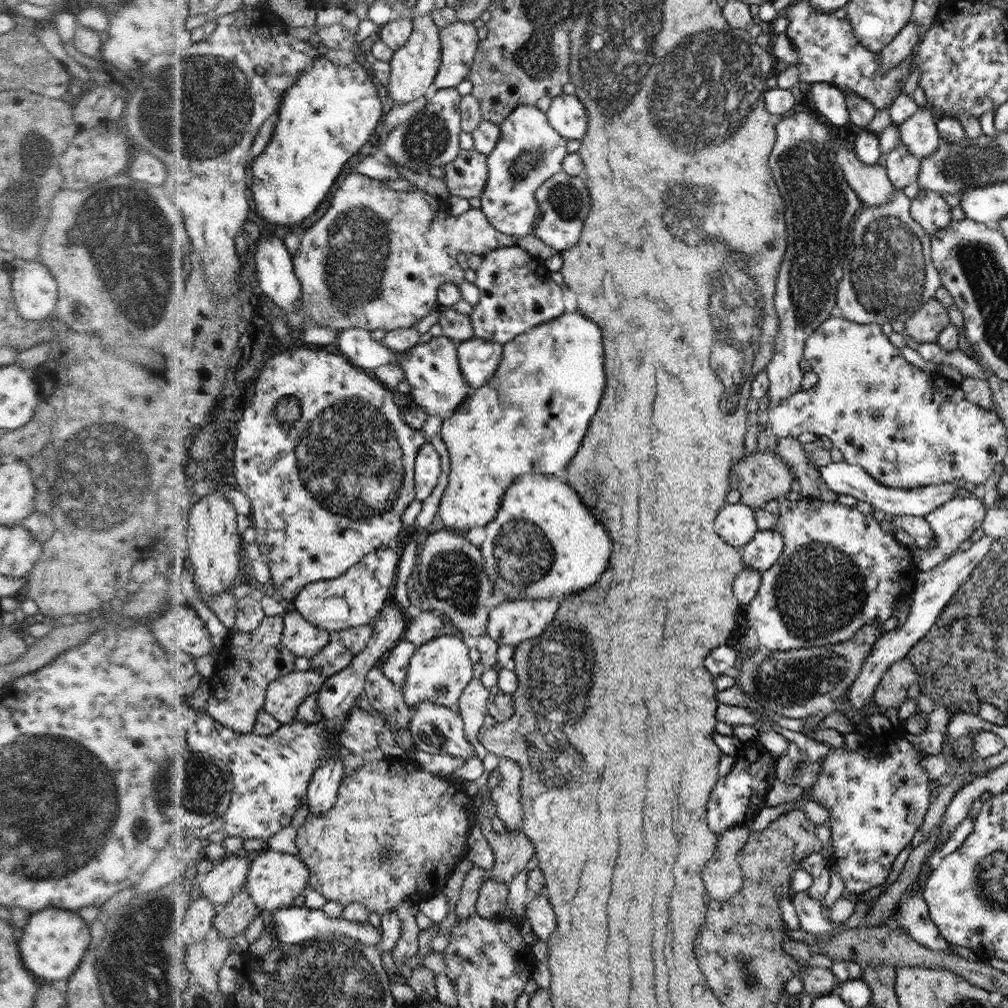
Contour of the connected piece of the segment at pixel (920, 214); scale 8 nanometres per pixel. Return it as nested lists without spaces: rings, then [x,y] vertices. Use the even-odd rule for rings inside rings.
[[[921,190],[911,201],[911,216],[922,227],[933,235],[952,224],[950,220],[950,206],[946,200],[930,190]]]

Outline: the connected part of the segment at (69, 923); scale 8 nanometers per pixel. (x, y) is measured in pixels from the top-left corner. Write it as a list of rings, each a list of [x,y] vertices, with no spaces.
[[[46,907],[31,913],[24,936],[17,944],[26,968],[37,977],[64,984],[80,966],[90,942],[90,928],[77,911]]]

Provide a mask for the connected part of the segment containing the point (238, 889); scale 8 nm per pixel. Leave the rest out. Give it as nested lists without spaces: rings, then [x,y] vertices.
[[[236,854],[228,855],[199,880],[197,894],[208,897],[222,911],[246,888],[250,869],[252,869],[252,861],[250,862],[248,858],[241,858]]]

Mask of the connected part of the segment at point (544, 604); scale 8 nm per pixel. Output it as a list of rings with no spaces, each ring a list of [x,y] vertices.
[[[504,599],[488,613],[486,635],[499,645],[516,646],[525,640],[544,634],[555,620],[560,600],[552,599]]]

